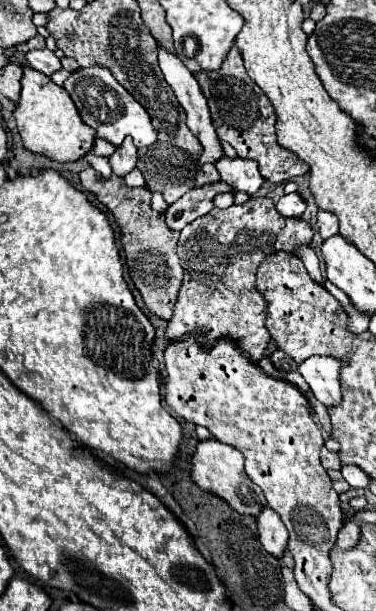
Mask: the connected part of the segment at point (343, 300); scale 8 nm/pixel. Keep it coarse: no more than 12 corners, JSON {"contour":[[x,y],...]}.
{"contour":[[329,279],[323,287],[333,295],[343,307],[349,307],[349,297],[337,289]]}

